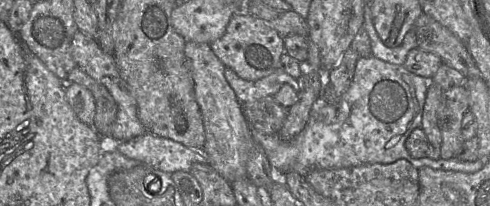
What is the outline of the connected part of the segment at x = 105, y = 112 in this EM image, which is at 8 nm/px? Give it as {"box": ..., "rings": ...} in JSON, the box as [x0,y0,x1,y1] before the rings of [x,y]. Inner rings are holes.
{"box":[65,67,118,136],"rings":[[[79,67],[73,68],[65,80],[65,83],[77,83],[87,88],[95,100],[94,128],[100,136],[110,135],[112,126],[116,120],[118,106],[114,98],[101,83],[89,76]]]}

